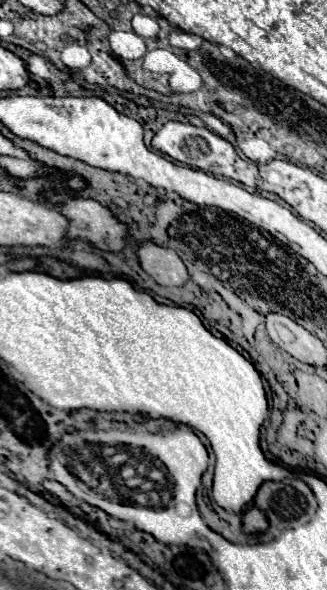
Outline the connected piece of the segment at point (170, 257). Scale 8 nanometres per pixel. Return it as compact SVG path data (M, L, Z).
M140 241L136 253L140 267L158 285L170 287L170 285L184 285L188 281L188 271L174 249L160 247L152 241Z

